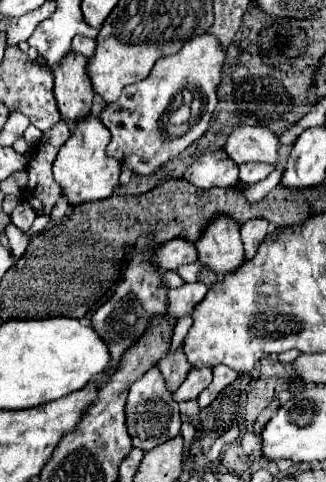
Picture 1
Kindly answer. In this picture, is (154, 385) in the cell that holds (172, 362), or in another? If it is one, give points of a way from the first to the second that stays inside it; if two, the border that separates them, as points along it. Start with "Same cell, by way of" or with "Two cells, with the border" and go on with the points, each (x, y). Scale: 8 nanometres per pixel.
Two cells, with the border (158, 363), (163, 379), (165, 380), (166, 388), (173, 393)

